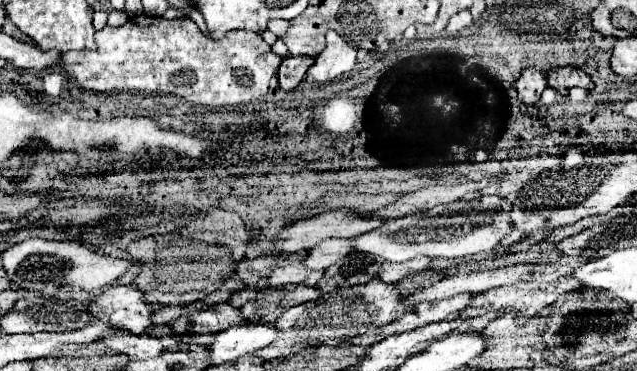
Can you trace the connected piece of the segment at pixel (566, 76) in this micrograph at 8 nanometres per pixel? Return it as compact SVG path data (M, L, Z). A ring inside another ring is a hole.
M563 67L563 69L551 71L547 77L547 83L549 87L557 89L561 95L569 95L569 89L573 87L581 87L585 91L593 89L593 81L589 79L589 75L585 75L585 71L577 67Z

